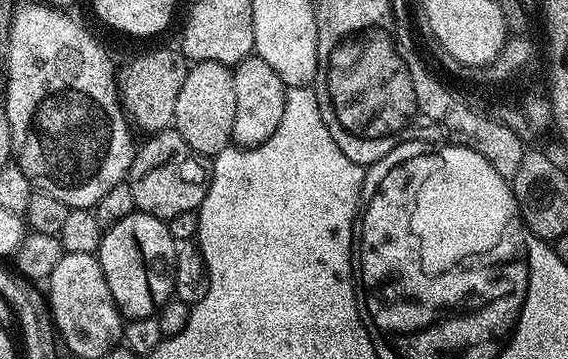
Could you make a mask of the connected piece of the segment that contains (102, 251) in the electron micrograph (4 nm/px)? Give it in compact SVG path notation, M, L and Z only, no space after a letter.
M135 212L119 224L108 227L102 233L101 247L96 252L103 268L103 276L107 276L107 288L111 288L111 296L115 300L118 310L126 319L152 318L158 309L174 297L173 273L175 272L175 244L168 225L162 219Z

